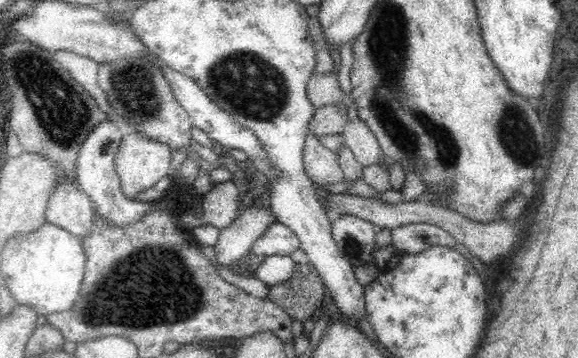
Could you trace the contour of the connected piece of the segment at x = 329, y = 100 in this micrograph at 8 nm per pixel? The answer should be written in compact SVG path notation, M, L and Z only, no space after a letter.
M333 71L326 76L310 77L306 87L306 96L314 110L339 105L342 102L342 91L338 85L337 73Z

